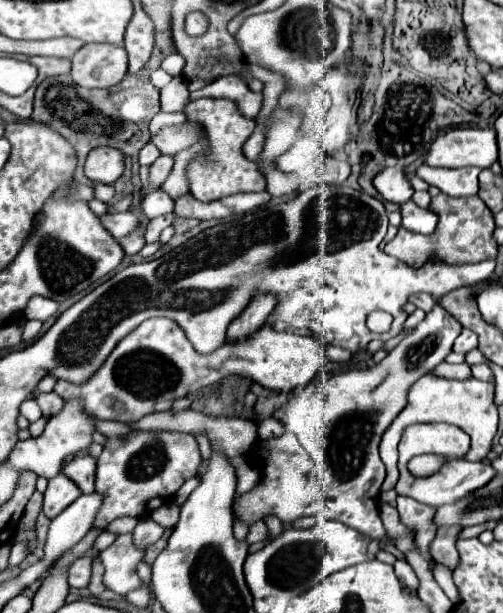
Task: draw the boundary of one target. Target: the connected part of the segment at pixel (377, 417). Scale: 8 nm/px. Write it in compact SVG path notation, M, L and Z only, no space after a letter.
M437 302L425 320L419 322L413 332L399 342L381 362L371 368L347 370L317 388L321 430L309 434L307 440L299 440L303 448L315 460L319 468L319 482L325 486L325 516L339 520L363 536L381 542L385 552L391 552L397 560L405 556L389 544L385 528L379 518L379 486L385 480L385 464L379 458L379 442L393 418L405 408L407 392L411 384L429 374L441 364L453 350L453 342L461 332L461 324Z

